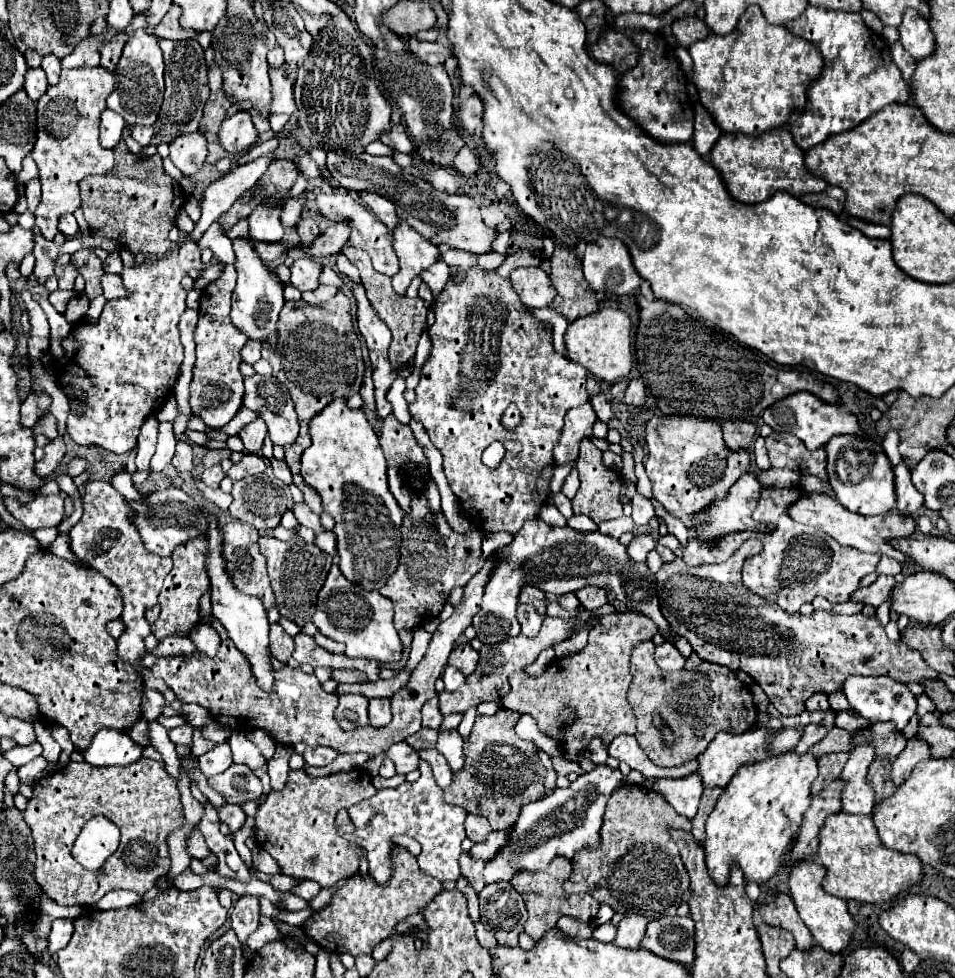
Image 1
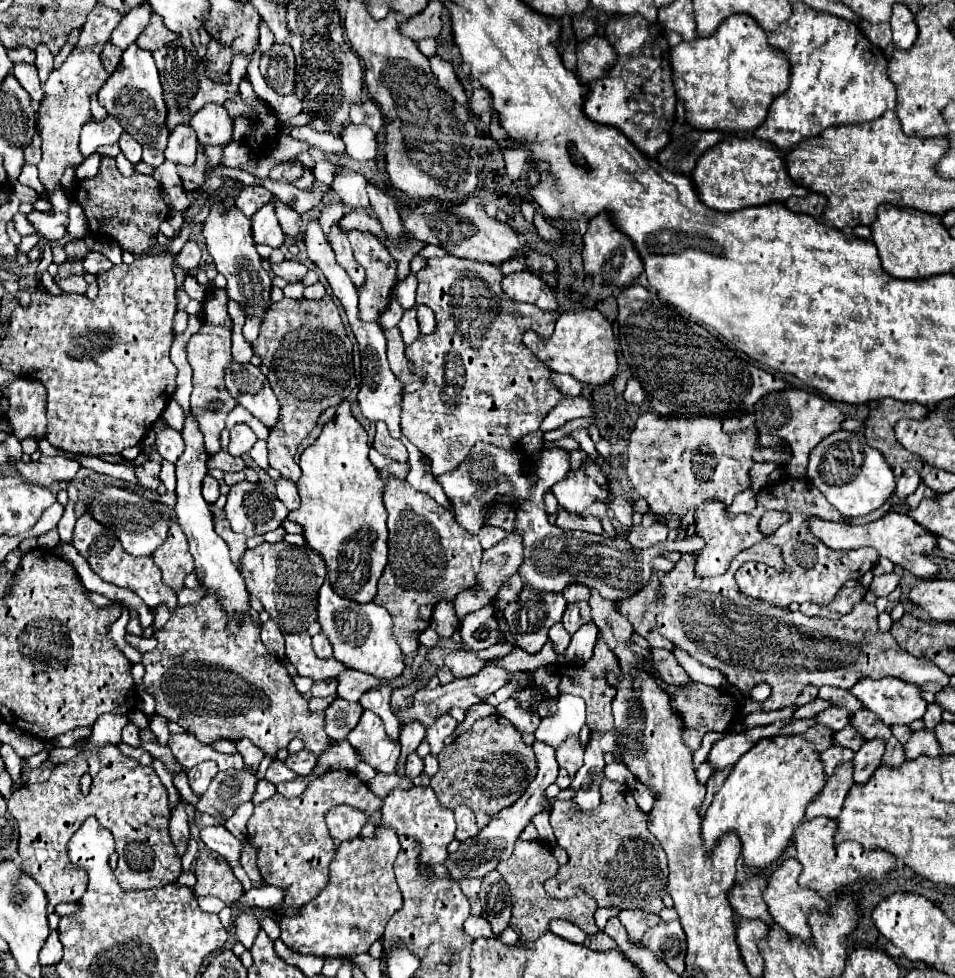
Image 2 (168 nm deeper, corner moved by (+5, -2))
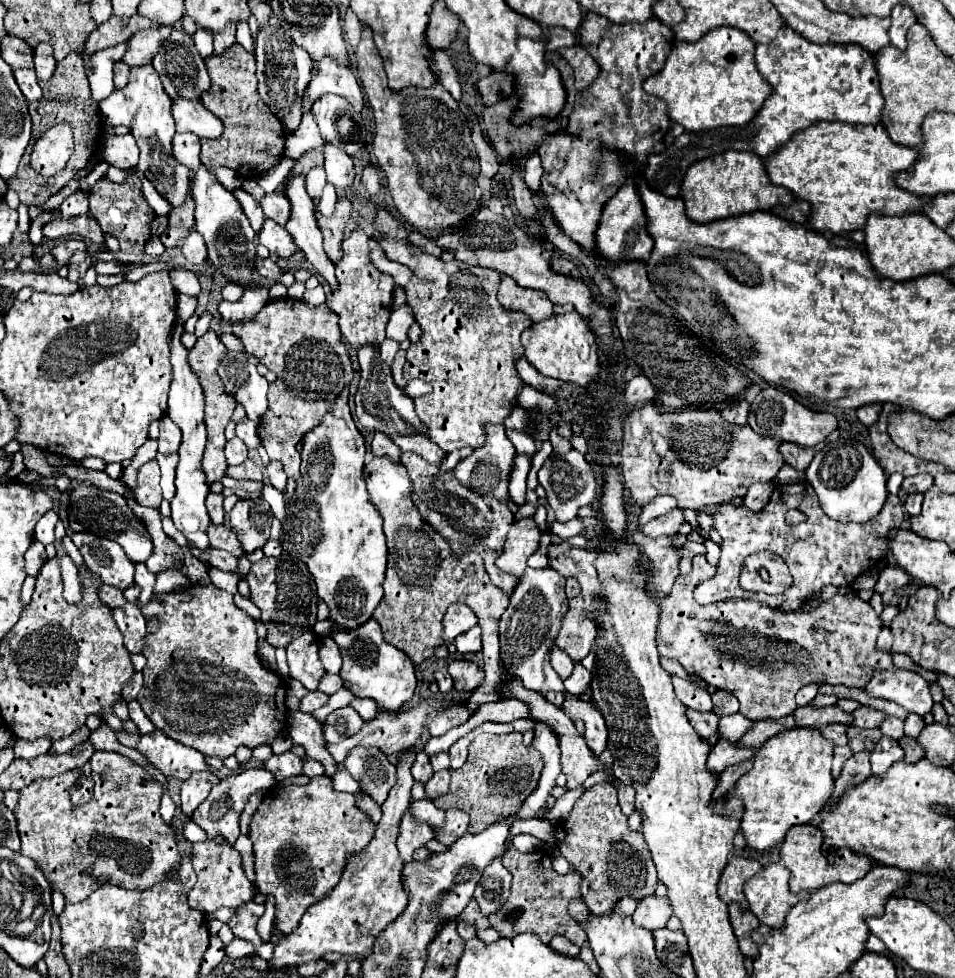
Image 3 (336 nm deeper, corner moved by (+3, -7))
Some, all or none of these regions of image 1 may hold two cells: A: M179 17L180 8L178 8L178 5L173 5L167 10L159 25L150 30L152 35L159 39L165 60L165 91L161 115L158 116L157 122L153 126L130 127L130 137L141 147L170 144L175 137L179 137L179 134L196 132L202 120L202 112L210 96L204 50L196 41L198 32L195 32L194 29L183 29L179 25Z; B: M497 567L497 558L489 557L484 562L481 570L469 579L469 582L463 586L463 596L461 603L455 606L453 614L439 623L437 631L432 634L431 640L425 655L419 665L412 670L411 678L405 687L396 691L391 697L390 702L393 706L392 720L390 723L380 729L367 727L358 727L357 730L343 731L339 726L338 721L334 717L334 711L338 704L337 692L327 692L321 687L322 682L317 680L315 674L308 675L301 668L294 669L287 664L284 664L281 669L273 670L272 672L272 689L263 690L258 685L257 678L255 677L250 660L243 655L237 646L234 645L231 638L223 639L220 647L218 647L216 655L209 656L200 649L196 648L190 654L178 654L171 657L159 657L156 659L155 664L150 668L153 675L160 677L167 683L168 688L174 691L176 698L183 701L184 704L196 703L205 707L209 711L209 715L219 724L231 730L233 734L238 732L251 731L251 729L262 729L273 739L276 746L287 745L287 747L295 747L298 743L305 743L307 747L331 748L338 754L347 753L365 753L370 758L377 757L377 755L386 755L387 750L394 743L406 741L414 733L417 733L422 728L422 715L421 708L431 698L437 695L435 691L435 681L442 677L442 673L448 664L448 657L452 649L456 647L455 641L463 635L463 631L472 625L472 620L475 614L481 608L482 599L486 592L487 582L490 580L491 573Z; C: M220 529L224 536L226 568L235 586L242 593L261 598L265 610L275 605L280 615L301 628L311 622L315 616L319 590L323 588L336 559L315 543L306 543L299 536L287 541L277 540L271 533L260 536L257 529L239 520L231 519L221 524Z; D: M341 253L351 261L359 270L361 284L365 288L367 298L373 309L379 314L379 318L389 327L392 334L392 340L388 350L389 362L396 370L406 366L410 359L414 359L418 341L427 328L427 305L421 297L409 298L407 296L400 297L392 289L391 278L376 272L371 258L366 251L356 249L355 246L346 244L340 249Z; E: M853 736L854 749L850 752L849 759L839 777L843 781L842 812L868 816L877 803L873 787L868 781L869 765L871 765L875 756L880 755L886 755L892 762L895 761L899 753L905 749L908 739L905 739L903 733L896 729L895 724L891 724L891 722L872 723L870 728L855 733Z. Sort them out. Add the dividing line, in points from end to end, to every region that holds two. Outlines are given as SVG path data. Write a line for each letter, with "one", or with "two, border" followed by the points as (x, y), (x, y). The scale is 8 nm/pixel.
A: two, border (159, 39), (177, 40), (195, 39)
B: one
C: two, border (260, 536), (257, 539), (257, 547), (265, 561), (266, 573), (276, 605)
D: one
E: two, border (854, 746), (870, 742), (874, 746), (873, 752), (876, 755)

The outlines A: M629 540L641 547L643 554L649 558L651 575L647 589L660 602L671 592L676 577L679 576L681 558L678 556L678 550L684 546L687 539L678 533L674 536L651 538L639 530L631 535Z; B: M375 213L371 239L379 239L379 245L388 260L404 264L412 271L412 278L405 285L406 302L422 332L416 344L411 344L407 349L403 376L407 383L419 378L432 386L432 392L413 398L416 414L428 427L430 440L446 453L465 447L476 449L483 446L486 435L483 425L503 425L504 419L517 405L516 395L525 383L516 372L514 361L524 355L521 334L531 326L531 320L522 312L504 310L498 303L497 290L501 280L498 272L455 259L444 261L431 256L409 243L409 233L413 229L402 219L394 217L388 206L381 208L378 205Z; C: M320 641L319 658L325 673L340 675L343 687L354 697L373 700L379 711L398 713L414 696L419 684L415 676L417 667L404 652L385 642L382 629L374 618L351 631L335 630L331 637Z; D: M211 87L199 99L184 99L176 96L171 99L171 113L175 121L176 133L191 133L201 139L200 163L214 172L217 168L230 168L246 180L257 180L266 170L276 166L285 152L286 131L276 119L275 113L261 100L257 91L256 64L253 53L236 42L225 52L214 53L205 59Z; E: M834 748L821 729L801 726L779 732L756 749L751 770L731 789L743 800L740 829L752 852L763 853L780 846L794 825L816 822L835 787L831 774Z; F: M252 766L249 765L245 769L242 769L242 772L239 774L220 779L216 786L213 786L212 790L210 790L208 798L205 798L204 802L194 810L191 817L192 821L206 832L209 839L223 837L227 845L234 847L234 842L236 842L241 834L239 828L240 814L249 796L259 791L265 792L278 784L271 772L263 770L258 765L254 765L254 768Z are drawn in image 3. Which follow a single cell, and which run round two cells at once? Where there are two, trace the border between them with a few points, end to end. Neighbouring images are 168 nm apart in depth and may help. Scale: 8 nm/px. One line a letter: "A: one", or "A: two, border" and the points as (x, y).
A: one
B: one
C: two, border (331, 636), (339, 648), (342, 660), (339, 674)
D: two, border (199, 99), (223, 126), (223, 130), (217, 137), (201, 139)
E: one
F: one

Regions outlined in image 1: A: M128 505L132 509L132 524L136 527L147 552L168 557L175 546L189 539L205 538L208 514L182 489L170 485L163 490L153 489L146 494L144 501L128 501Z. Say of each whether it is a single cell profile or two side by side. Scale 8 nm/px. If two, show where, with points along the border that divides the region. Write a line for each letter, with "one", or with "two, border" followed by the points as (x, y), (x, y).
A: one

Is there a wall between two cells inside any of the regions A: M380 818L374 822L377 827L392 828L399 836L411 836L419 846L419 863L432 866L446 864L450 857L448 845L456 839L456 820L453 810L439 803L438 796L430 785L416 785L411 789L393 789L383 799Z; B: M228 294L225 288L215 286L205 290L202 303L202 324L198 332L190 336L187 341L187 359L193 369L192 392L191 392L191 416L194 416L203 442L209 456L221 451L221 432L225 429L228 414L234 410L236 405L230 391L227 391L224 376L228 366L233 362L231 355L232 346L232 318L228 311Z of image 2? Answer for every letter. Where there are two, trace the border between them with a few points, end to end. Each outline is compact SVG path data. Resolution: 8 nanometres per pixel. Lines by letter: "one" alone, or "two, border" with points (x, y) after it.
A: one
B: one

